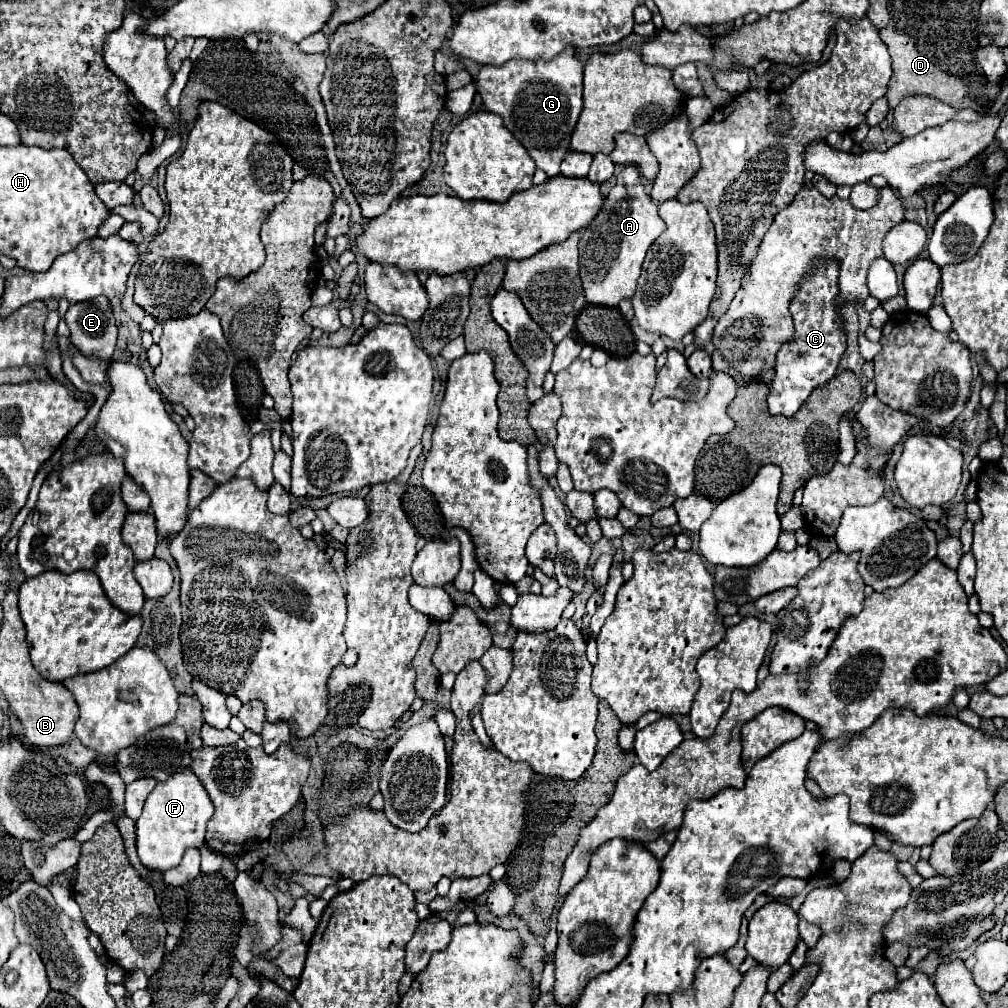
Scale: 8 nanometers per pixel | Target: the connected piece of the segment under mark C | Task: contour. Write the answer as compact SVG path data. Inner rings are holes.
M827 262L821 270L809 274L805 282L801 282L801 290L793 296L791 314L795 320L795 338L793 342L781 346L777 354L775 378L771 382L769 394L769 412L793 416L801 404L807 400L813 388L829 382L835 372L841 354L845 352L847 340L841 330L839 310L833 310L833 298L837 296L837 266Z

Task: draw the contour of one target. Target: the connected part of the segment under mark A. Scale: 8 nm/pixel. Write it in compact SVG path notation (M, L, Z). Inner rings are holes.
M633 164L625 166L617 176L617 184L605 198L601 214L597 214L589 228L581 230L579 268L587 302L617 306L623 298L631 298L645 252L651 242L661 236L663 230L665 222L657 214L657 204L651 202L651 196L645 192L639 168Z

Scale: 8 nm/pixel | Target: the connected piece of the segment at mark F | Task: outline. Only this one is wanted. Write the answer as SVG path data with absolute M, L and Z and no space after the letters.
M183 770L181 774L175 774L173 778L159 782L159 786L149 794L145 800L145 808L141 818L137 820L137 854L145 868L149 870L171 870L175 868L183 852L187 848L199 848L203 846L205 838L205 826L213 816L213 804L209 800L209 794L201 786L199 778L193 774L193 770Z

